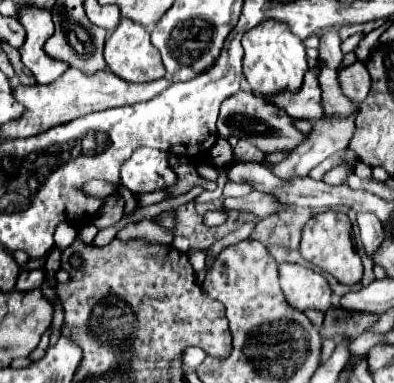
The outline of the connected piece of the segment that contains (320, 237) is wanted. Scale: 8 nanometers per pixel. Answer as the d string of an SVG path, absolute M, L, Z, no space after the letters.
M326 211L314 215L302 229L302 241L300 241L300 253L306 261L318 265L326 273L334 275L342 285L354 285L362 279L362 261L356 253L356 243L352 235L352 223L348 215Z

